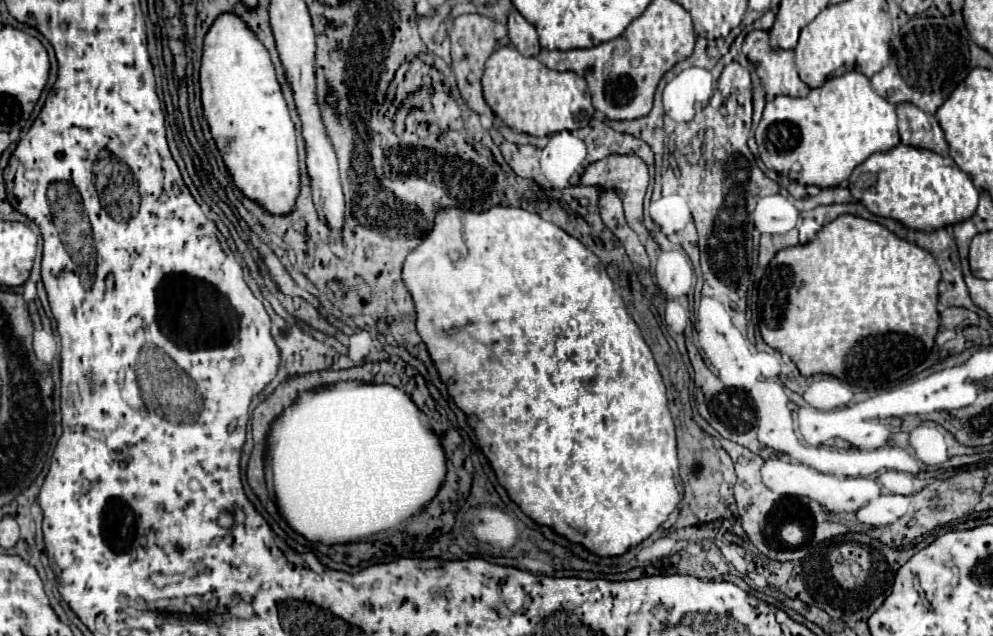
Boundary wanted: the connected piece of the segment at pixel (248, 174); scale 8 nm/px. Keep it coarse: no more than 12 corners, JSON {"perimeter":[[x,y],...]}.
{"perimeter":[[204,38],[204,118],[244,196],[288,214],[296,130],[262,42]]}

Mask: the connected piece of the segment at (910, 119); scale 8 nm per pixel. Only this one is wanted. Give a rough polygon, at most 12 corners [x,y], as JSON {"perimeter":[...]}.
{"perimeter":[[898,104],[902,144],[949,155],[944,132],[933,115]]}

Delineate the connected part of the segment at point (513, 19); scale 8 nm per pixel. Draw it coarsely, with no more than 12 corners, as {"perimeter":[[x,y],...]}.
{"perimeter":[[516,10],[508,38],[520,54],[538,56],[536,28]]}

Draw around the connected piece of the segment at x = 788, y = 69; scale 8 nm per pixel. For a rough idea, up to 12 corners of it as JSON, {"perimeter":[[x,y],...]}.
{"perimeter":[[769,33],[747,34],[742,52],[766,98],[806,96],[794,49],[774,50]]}

